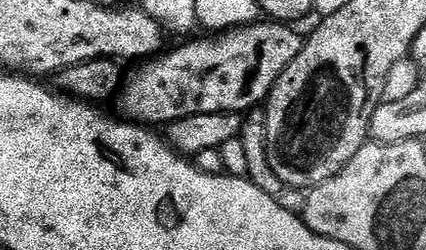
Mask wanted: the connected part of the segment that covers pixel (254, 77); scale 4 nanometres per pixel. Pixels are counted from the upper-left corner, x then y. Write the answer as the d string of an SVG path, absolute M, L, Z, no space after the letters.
M257 21L234 27L223 33L213 34L212 39L196 39L181 47L165 50L163 53L141 62L132 76L125 78L119 92L120 107L125 120L141 125L167 125L176 123L182 117L194 117L198 113L247 113L259 108L274 89L278 77L298 57L304 48L305 36L295 31L295 26L284 21Z

